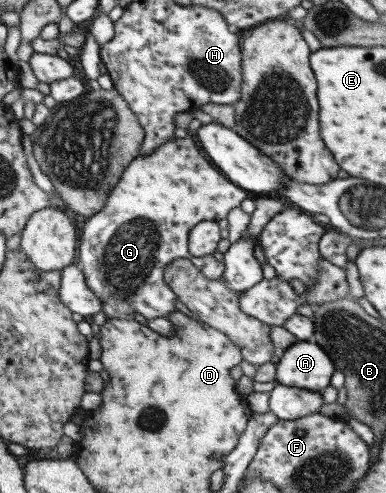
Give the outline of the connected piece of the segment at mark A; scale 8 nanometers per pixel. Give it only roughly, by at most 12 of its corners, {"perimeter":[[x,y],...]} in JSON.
{"perimeter":[[317,343],[280,353],[278,384],[322,393],[335,365]]}

